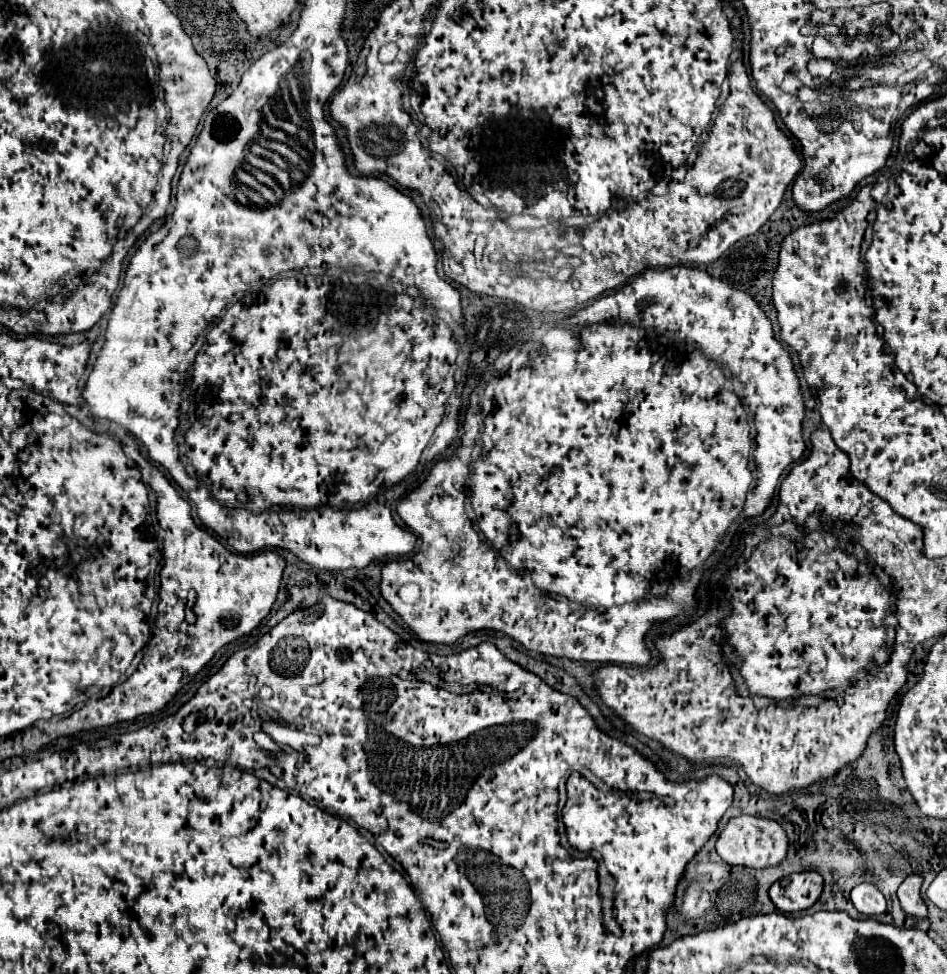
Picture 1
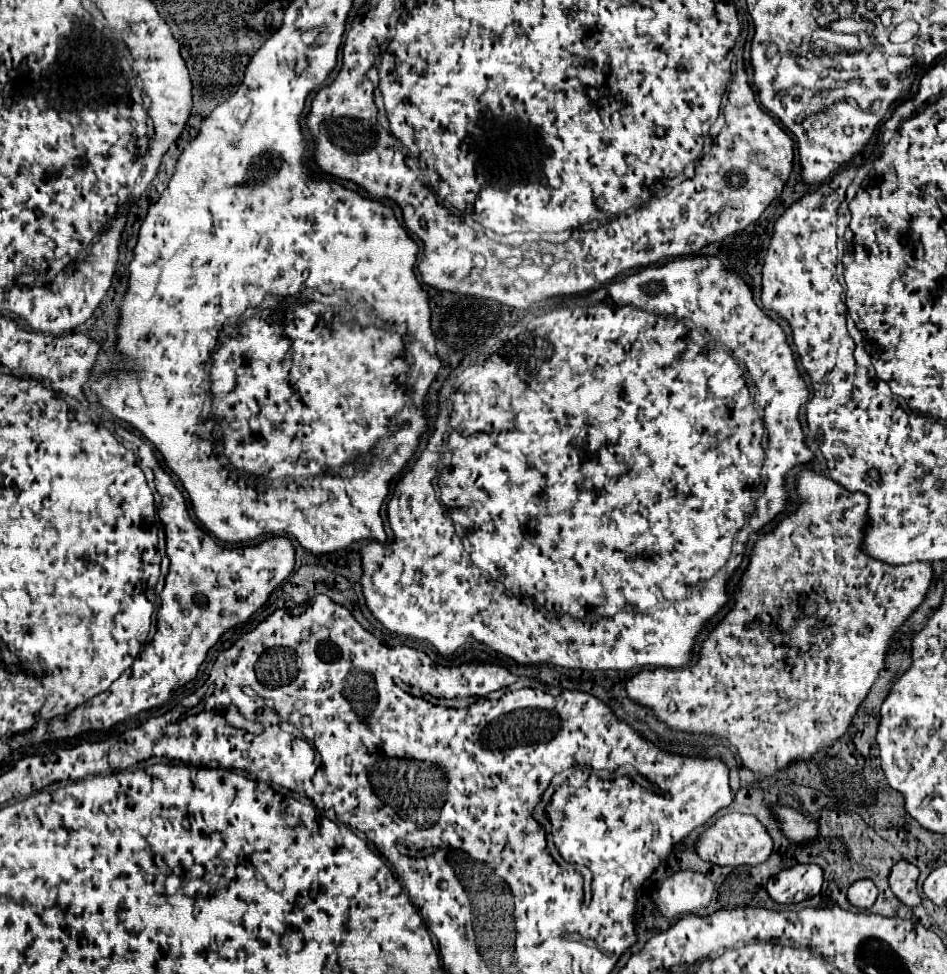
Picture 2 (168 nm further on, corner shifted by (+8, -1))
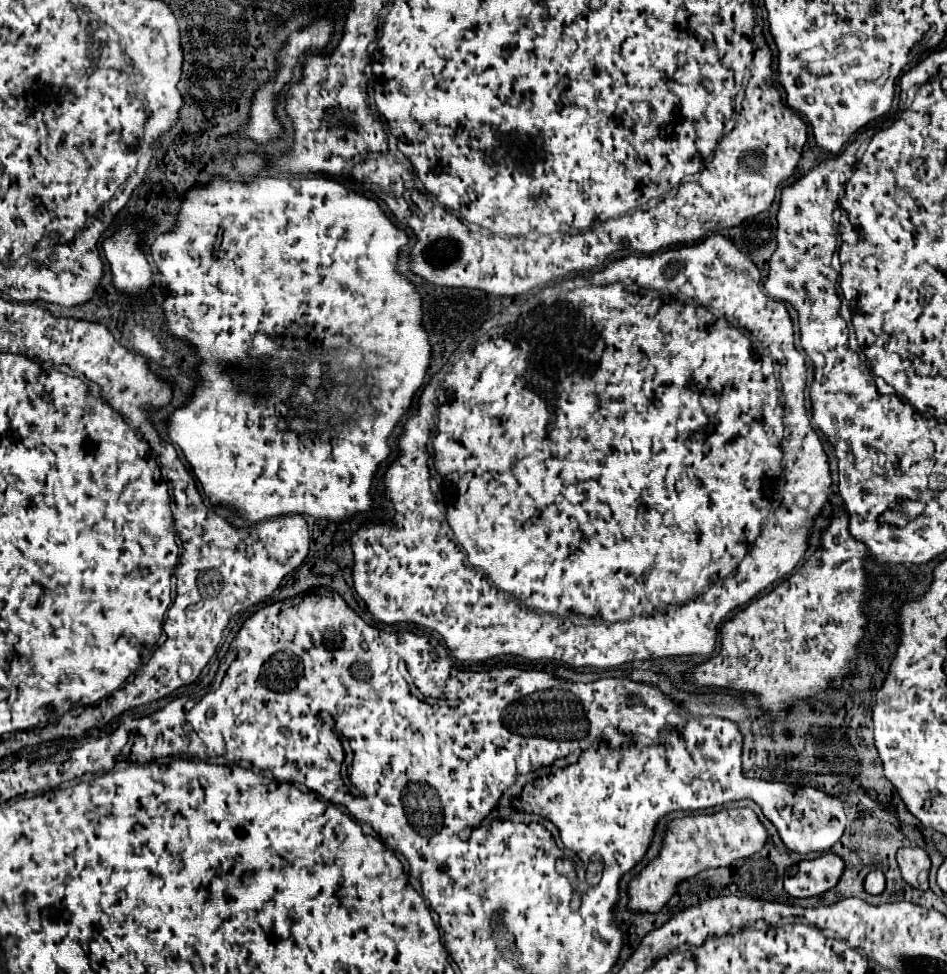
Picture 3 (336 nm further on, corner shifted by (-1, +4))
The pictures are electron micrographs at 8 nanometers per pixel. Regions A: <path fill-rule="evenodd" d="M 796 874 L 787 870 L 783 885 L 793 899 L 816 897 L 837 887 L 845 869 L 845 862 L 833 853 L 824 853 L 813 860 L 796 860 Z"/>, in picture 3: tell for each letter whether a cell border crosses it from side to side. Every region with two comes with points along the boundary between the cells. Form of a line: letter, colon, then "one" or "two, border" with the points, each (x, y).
A: one

